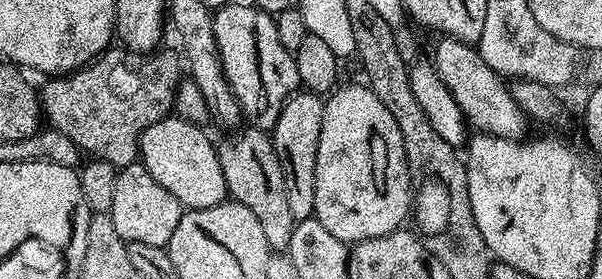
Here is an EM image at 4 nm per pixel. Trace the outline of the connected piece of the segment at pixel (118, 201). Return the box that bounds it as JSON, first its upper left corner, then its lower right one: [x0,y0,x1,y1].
[109,161,183,248]

